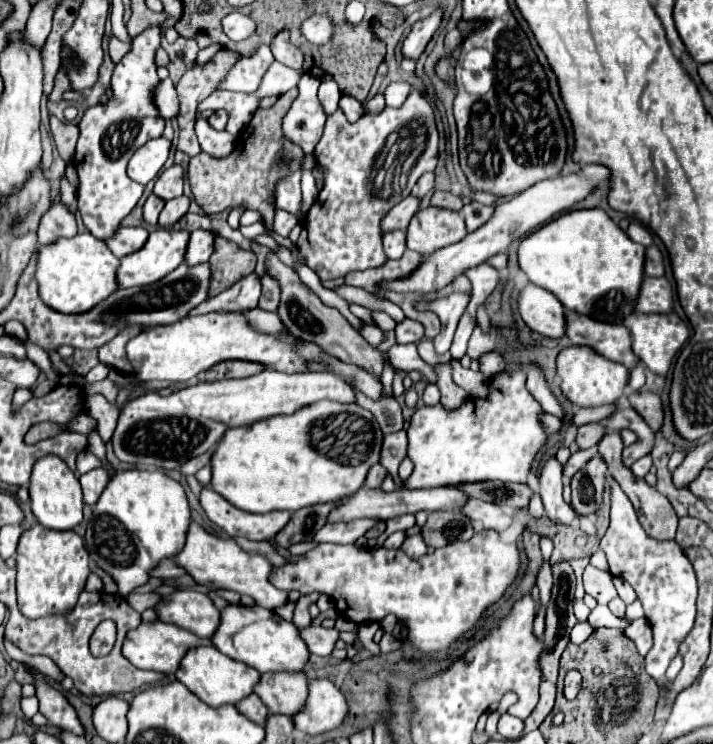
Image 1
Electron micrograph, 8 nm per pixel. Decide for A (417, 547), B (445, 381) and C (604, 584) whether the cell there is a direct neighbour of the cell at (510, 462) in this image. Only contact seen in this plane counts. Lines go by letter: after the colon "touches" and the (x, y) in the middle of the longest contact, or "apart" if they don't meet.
A: apart
B: touches (453, 408)
C: apart

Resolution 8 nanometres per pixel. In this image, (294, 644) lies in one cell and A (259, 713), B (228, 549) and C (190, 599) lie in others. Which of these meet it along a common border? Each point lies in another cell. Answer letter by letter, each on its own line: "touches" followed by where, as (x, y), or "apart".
A: apart
B: touches (265, 607)
C: touches (218, 625)

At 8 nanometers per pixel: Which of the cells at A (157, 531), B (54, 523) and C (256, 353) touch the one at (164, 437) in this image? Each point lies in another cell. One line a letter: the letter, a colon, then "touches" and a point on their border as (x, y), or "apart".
A: touches (148, 468)
B: apart
C: touches (285, 372)

